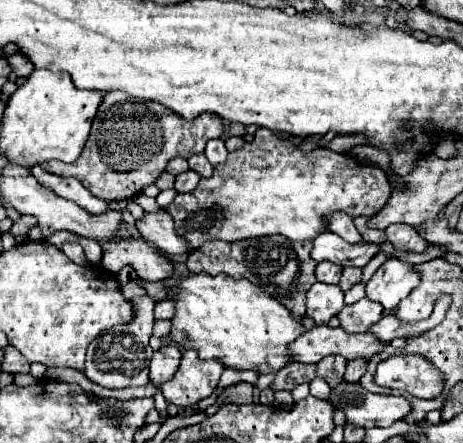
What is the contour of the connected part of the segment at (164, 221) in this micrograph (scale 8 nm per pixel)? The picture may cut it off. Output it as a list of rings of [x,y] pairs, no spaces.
[[[166,210],[146,214],[142,220],[136,220],[136,228],[140,230],[146,242],[152,242],[166,254],[190,254],[192,248],[188,246],[186,238],[176,234],[172,216]]]

